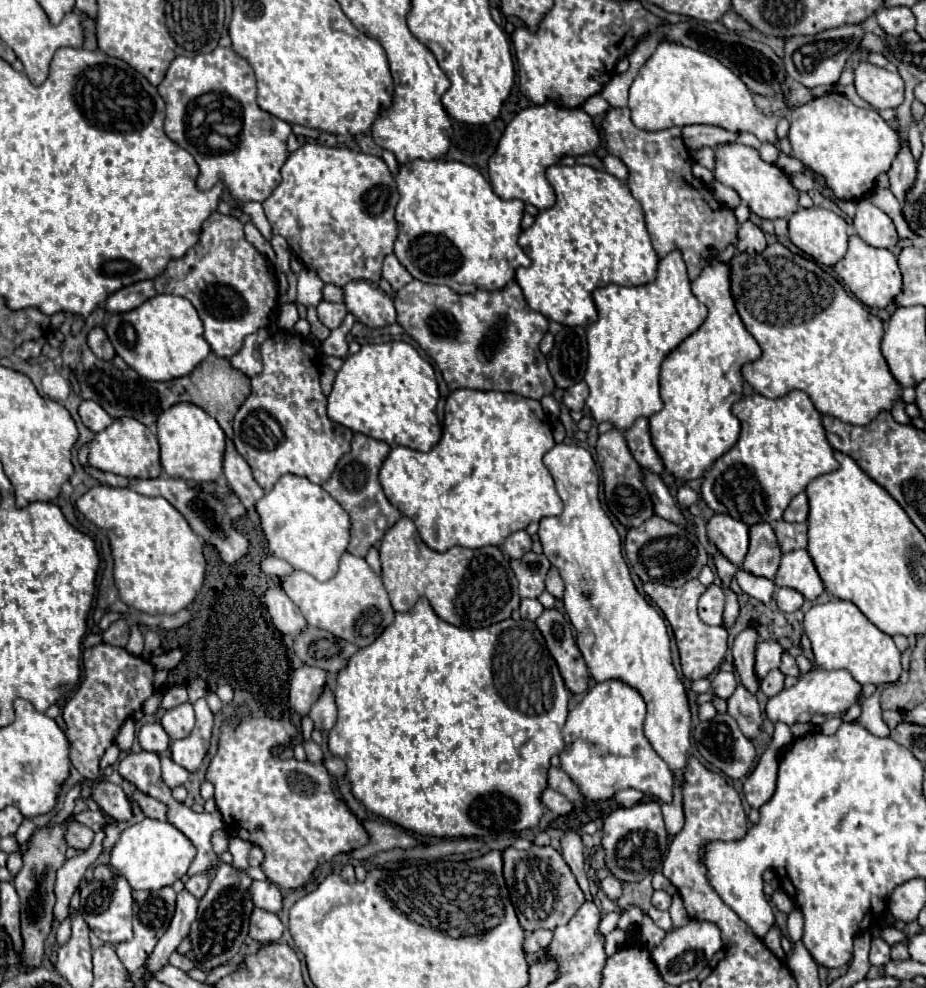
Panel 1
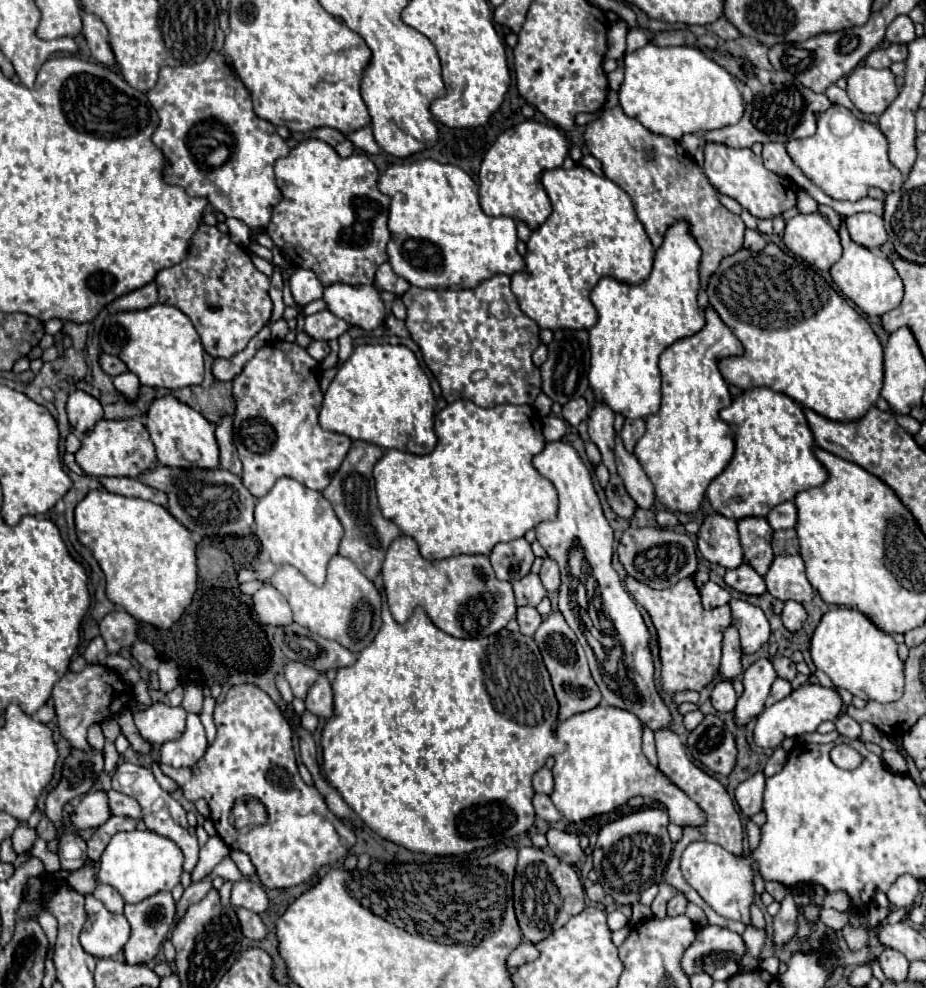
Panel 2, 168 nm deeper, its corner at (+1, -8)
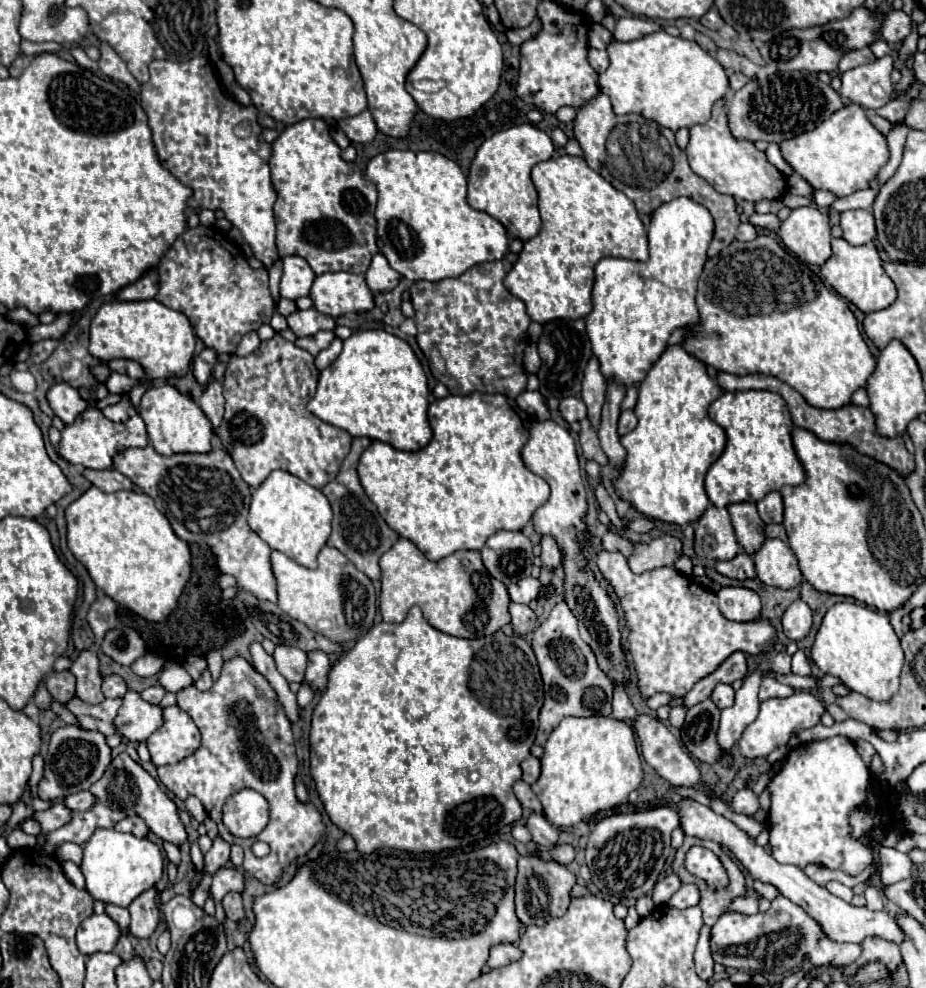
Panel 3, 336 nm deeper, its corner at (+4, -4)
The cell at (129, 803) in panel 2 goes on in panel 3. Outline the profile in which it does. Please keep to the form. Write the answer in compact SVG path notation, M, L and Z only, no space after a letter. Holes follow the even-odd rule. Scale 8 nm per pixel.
M76 792L64 798L64 806L70 810L88 810L94 804L94 796L90 792Z

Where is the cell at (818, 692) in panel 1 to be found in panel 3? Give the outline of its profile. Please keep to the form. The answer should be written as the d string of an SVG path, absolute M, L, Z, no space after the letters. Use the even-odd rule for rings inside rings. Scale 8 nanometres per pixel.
M794 692L790 698L770 698L770 700L764 700L760 704L760 712L758 712L758 718L746 726L740 742L738 742L738 750L744 758L748 760L754 760L754 758L766 758L772 750L788 744L790 736L792 734L798 734L806 728L812 728L820 722L820 716L824 714L824 704L814 698L812 694L808 692Z

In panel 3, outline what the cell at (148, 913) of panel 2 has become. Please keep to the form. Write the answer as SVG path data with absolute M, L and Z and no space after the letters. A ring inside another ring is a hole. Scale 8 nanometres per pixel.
M150 888L142 892L138 898L134 898L132 904L128 906L128 912L132 916L130 934L136 938L150 938L160 922L160 910L154 896L156 888Z

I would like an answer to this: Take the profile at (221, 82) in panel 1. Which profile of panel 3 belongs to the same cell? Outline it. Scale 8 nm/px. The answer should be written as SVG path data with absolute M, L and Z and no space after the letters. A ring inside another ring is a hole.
M204 56L188 62L154 60L150 64L150 80L142 84L140 98L162 166L184 186L192 188L192 198L202 208L224 210L226 220L242 232L264 268L276 264L280 260L274 242L276 226L272 212L276 192L268 166L272 146L262 138L256 108L230 100Z

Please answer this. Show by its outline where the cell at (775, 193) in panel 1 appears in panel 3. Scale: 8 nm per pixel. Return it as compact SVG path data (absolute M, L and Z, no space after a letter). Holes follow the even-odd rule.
M726 98L714 104L712 116L708 122L694 124L690 128L690 142L686 146L686 154L688 154L690 168L698 176L702 176L706 182L710 182L714 190L720 194L730 194L738 200L758 202L764 198L768 200L782 198L788 190L786 176L766 160L766 154L758 150L754 142L738 140L730 136L730 126L726 116Z

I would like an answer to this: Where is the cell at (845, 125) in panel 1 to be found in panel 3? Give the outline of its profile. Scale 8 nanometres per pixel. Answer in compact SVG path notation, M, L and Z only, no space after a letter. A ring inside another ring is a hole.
M848 104L846 108L834 112L818 128L780 142L780 152L792 170L816 190L830 190L838 198L850 196L856 190L866 190L870 180L876 178L878 170L890 158L886 138L870 124L858 104Z

